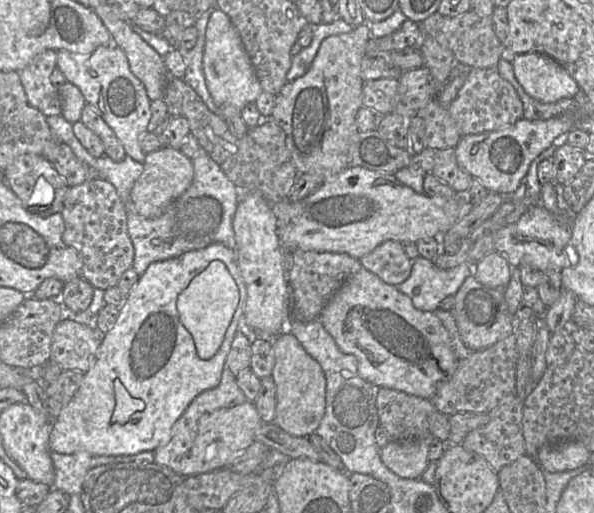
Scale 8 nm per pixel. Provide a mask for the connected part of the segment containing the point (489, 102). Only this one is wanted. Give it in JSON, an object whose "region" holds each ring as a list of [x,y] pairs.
{"region":[[[471,68],[456,98],[447,107],[461,136],[501,130],[523,119],[523,103],[496,68]]]}

